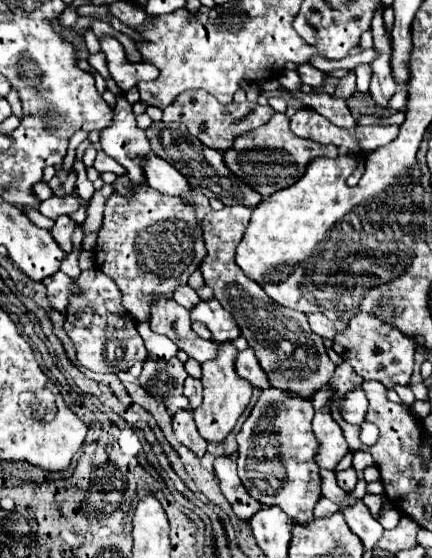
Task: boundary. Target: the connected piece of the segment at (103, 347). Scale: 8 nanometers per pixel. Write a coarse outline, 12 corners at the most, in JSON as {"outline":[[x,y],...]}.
{"outline":[[99,268],[73,280],[65,332],[93,372],[145,360],[121,292]]}

